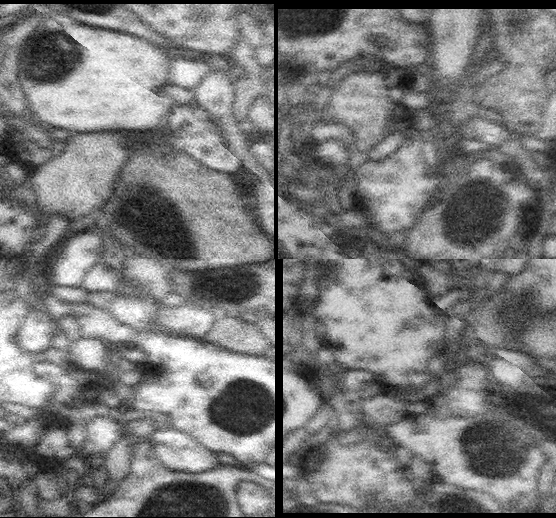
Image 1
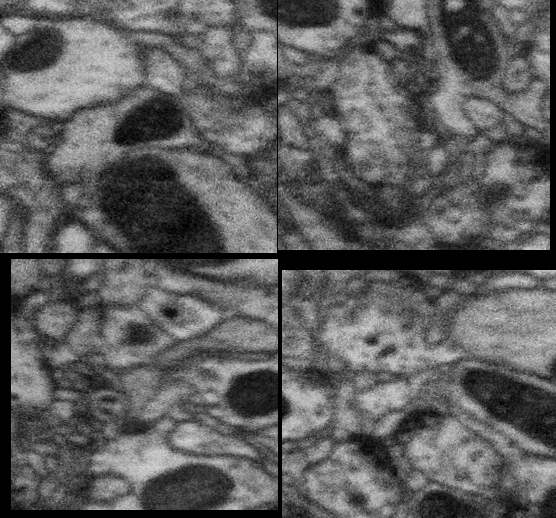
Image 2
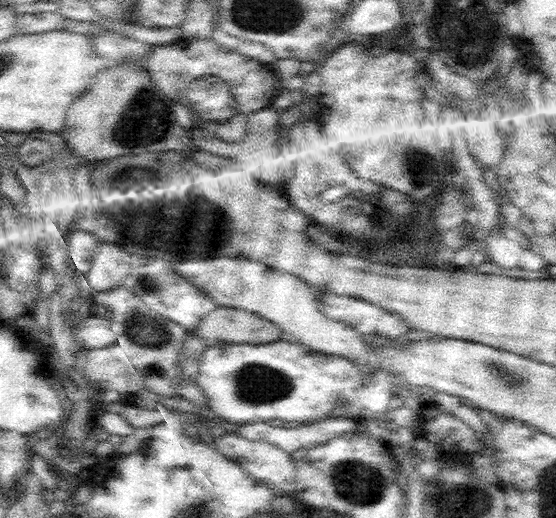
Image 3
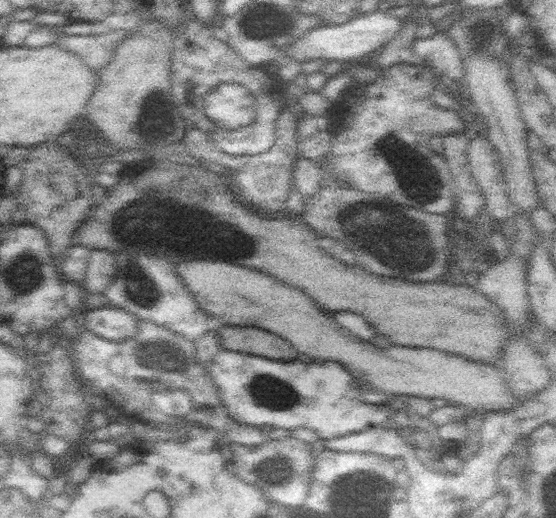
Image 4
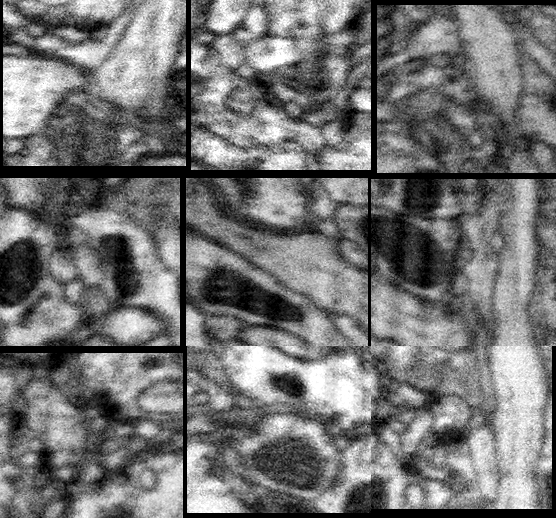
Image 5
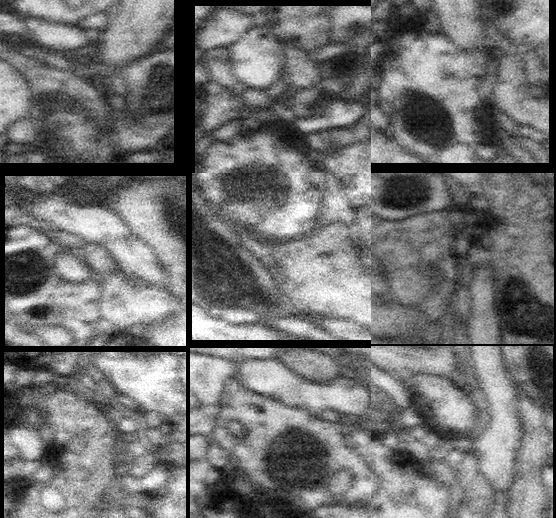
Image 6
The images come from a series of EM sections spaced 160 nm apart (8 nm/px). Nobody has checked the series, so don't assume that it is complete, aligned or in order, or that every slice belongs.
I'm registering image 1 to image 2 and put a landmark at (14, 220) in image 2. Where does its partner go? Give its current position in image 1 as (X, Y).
(24, 236)

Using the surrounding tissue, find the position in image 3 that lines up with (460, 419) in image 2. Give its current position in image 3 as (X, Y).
(463, 401)

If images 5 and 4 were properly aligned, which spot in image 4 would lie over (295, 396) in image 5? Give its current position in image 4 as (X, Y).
(290, 405)

